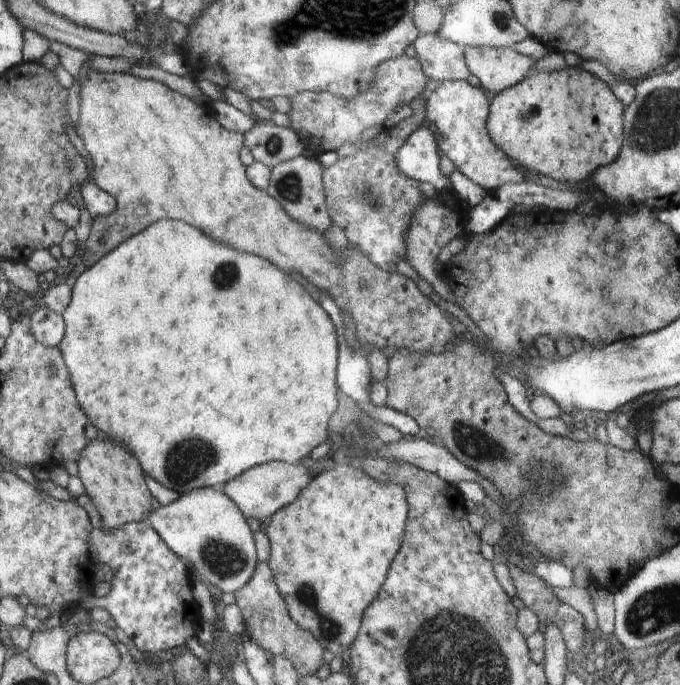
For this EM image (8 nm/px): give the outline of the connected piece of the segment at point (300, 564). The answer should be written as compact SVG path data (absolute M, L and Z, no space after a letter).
M338 457L334 468L312 477L296 500L272 516L266 528L271 545L267 564L290 617L300 628L307 629L325 650L338 656L356 639L363 615L376 598L388 566L400 550L408 508L401 485L380 483L347 461Z

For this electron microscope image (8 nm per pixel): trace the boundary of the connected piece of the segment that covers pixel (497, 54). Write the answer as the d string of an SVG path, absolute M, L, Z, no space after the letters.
M466 47L463 54L469 72L480 81L480 88L485 88L494 94L520 83L530 72L533 72L534 68L534 62L528 56L519 54L512 47Z

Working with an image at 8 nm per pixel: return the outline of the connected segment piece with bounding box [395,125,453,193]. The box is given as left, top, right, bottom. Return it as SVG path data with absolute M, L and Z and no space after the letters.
M422 125L418 130L412 132L405 144L398 148L395 153L395 161L403 174L420 183L427 182L434 187L436 193L446 191L450 188L450 190L453 190L450 178L444 176L442 170L440 170L440 157L438 156L437 143L427 126Z

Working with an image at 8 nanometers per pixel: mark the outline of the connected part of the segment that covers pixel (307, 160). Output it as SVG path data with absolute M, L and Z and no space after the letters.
M304 155L280 162L270 169L269 184L265 191L276 200L289 218L298 222L302 227L313 229L322 236L333 224L325 204L323 168L324 166L316 157L305 157Z

